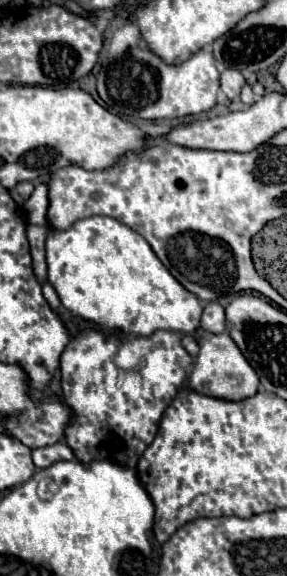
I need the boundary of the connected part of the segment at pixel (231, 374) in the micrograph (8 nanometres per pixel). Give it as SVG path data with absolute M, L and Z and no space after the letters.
M210 333L204 339L200 339L200 351L196 355L192 373L186 379L186 387L190 391L216 399L244 401L246 397L254 397L260 391L260 381L228 333L218 333L218 335Z

